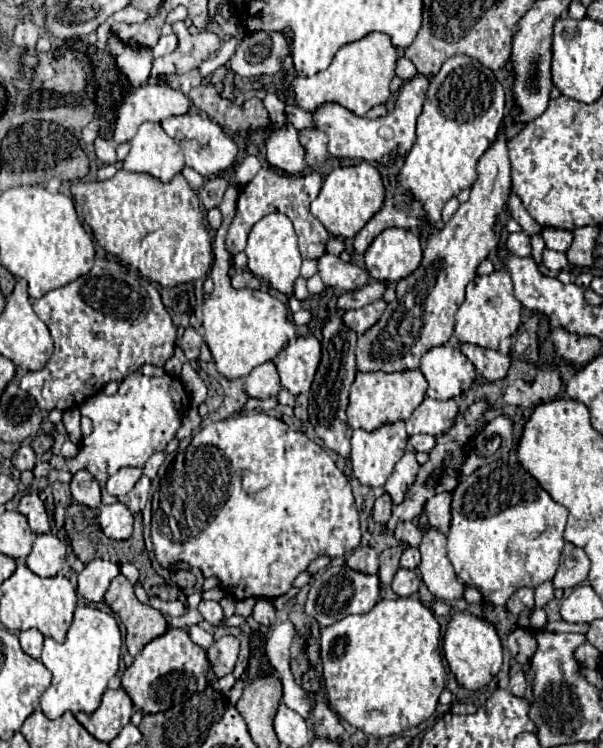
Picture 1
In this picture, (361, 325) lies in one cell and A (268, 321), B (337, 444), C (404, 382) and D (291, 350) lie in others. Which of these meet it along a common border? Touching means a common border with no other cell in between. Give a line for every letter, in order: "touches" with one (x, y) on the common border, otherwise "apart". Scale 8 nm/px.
A: apart
B: touches (347, 325)
C: apart
D: apart

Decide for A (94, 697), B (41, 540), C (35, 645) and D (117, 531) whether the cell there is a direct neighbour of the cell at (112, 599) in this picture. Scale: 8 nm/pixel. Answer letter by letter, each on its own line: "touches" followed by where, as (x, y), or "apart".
A: touches (119, 621)
B: apart
C: apart
D: apart

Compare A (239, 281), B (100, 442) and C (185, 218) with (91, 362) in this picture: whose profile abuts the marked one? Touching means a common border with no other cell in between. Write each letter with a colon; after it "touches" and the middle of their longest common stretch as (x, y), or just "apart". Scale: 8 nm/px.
A: apart
B: touches (89, 397)
C: touches (135, 270)

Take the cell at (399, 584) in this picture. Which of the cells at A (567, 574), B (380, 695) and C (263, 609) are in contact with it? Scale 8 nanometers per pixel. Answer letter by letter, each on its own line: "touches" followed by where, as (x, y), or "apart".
A: apart
B: touches (406, 596)
C: apart

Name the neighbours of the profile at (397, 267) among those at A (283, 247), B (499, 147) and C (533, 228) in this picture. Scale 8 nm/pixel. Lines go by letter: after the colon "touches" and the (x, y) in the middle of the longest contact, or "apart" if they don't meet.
A: apart
B: touches (415, 268)
C: apart

